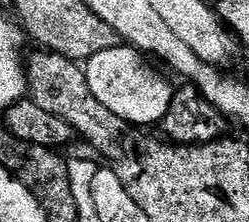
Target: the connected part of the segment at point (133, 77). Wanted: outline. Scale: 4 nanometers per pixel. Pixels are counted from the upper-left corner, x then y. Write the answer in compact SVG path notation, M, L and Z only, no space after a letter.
M120 44L109 48L109 52L97 52L97 56L93 56L85 63L89 88L93 88L93 96L97 96L97 100L101 100L101 104L105 104L109 112L121 116L121 120L130 122L139 128L151 128L147 126L153 125L154 122L155 125L162 123L165 112L169 112L173 93L173 86L170 86L146 61L151 63L132 45Z

